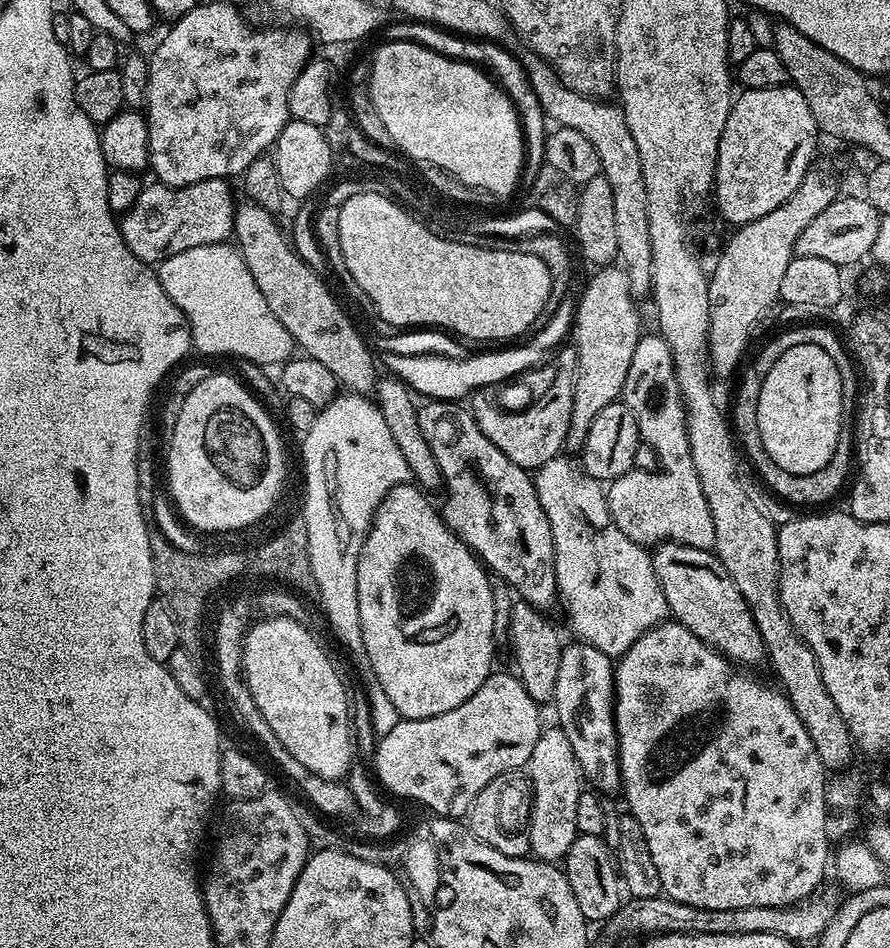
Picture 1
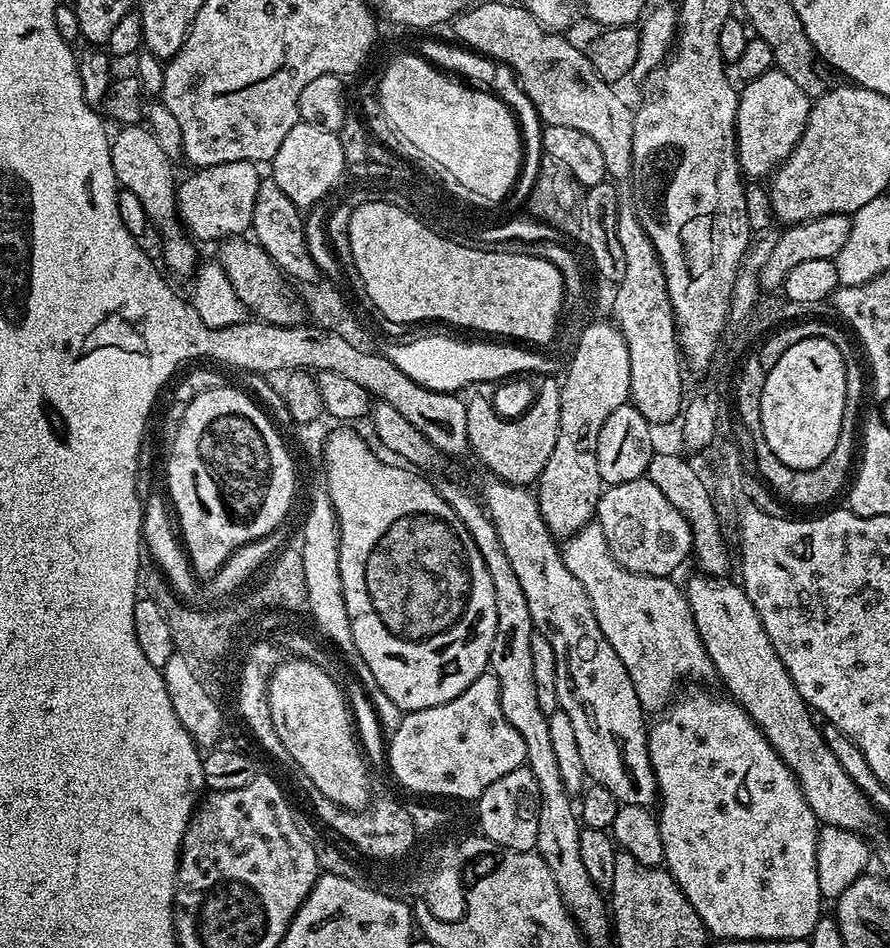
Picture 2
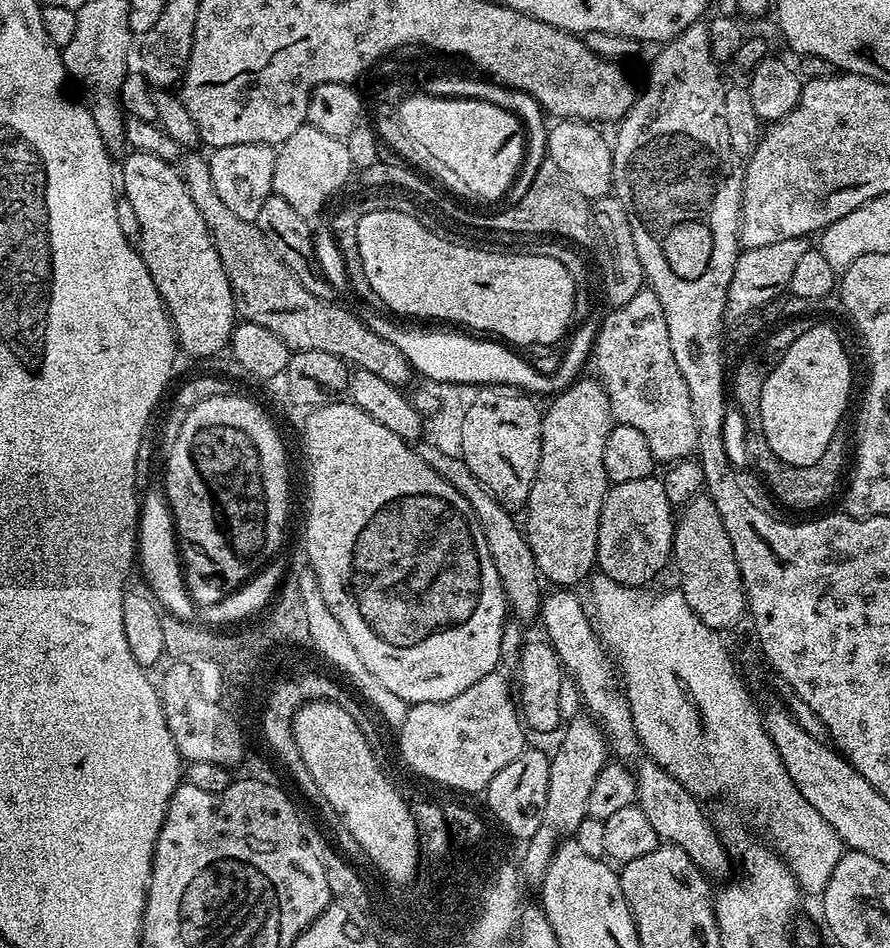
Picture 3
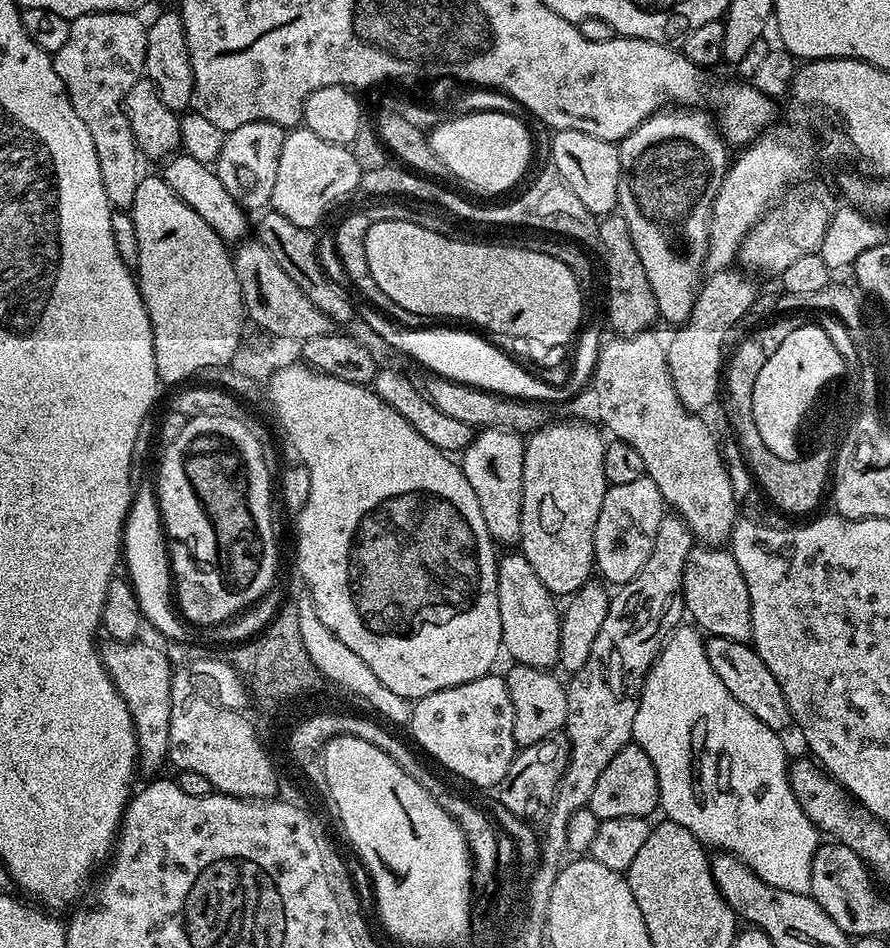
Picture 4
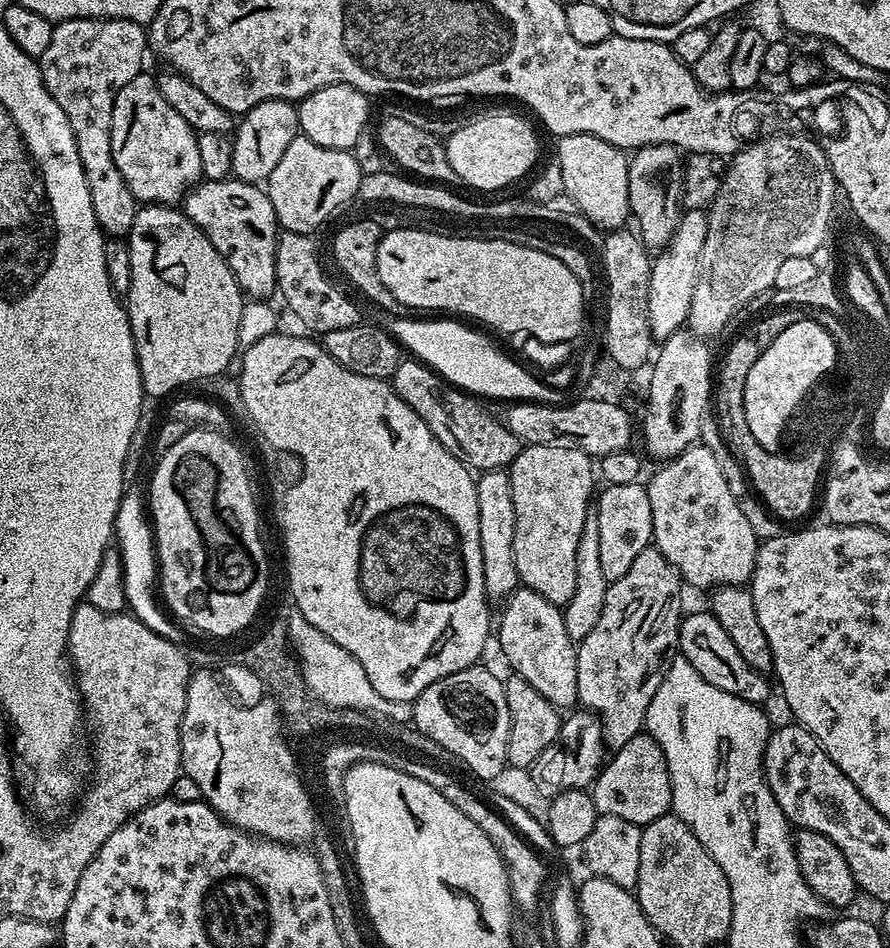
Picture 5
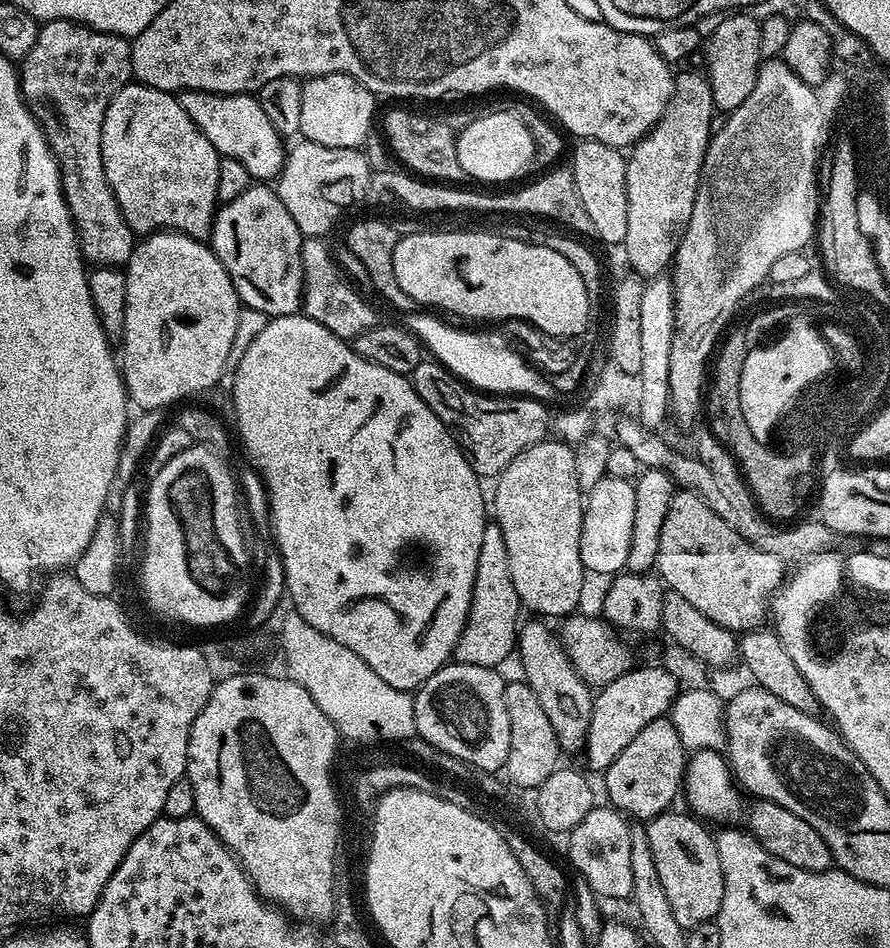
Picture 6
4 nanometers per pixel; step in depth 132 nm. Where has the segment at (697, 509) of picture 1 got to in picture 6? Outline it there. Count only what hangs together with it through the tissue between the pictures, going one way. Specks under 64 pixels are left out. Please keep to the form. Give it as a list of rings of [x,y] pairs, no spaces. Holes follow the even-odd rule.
[[[603,476],[595,483],[594,488],[586,493],[584,500],[584,517],[582,518],[582,534],[580,535],[580,557],[585,573],[596,576],[615,577],[623,573],[630,558],[630,533],[634,530],[634,490],[632,480],[623,480],[613,476]]]

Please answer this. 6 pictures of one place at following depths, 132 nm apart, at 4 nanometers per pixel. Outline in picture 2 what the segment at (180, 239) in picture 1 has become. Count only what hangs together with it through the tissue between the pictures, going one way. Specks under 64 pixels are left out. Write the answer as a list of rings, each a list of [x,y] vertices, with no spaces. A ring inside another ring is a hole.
[[[251,160],[242,162],[222,162],[218,166],[199,169],[196,176],[188,176],[179,181],[176,189],[176,215],[187,235],[193,241],[225,238],[240,238],[251,229],[254,214],[254,198],[258,196],[258,186],[262,179],[257,165]]]

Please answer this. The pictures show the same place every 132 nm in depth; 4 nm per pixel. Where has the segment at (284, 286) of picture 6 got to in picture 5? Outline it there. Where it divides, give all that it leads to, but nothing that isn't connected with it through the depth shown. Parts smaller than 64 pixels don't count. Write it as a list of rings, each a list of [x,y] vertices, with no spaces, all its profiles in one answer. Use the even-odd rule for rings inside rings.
[[[235,178],[204,180],[195,188],[189,188],[188,195],[182,201],[182,211],[204,231],[206,238],[210,238],[214,250],[218,250],[218,254],[222,254],[226,266],[230,266],[234,278],[240,283],[241,292],[252,298],[268,298],[271,292],[273,295],[277,291],[276,238],[278,225],[274,206],[263,187],[247,184],[245,180]]]

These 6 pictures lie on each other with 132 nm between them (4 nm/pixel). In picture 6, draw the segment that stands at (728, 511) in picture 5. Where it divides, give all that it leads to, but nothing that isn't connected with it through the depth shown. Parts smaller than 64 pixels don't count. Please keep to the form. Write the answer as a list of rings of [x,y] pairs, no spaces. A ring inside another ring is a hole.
[[[680,490],[676,495],[672,497],[672,501],[668,504],[666,510],[666,520],[662,522],[662,530],[660,531],[660,537],[658,538],[658,558],[656,559],[655,571],[658,573],[661,581],[671,591],[677,592],[686,598],[687,602],[690,602],[691,606],[694,606],[695,610],[700,610],[702,614],[710,618],[711,622],[716,623],[718,626],[725,627],[726,630],[733,634],[743,634],[746,632],[753,632],[755,628],[765,627],[766,621],[770,616],[770,609],[772,607],[772,600],[776,596],[776,592],[780,589],[780,585],[784,583],[786,579],[786,564],[778,557],[774,557],[773,554],[764,553],[762,550],[752,545],[746,538],[742,538],[742,535],[738,534],[734,528],[730,527],[723,518],[719,517],[707,504],[705,498],[699,491],[695,490]]]

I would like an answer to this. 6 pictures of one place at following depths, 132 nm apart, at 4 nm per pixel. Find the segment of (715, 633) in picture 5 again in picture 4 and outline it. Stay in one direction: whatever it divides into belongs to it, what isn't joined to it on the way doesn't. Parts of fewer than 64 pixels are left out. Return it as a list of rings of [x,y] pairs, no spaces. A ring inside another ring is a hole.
[[[717,636],[709,637],[705,641],[705,648],[708,661],[714,666],[718,678],[722,678],[722,686],[726,686],[726,690],[730,690],[730,694],[734,694],[734,698],[738,698],[738,702],[742,702],[742,706],[754,714],[754,718],[762,718],[770,730],[779,733],[785,731],[787,724],[793,723],[792,711],[782,694],[782,686],[778,686],[778,678],[770,674],[766,662],[762,662],[755,648]]]

